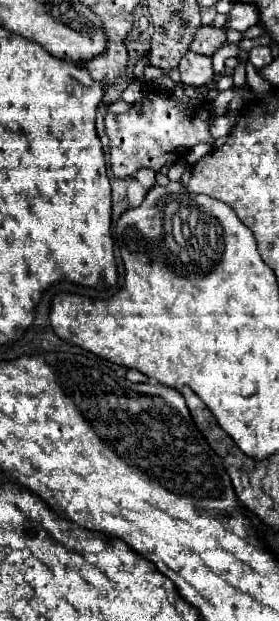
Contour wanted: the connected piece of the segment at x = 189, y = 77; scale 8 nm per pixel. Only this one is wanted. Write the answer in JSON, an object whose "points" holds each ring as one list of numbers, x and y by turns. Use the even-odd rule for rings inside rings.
{"points":[[188,52,182,62,180,62,180,74,182,82,190,86,206,86,214,80,214,70,212,70,212,58,202,58,202,54]]}

